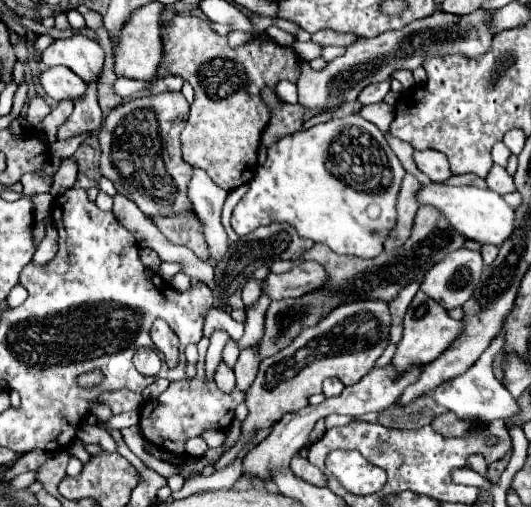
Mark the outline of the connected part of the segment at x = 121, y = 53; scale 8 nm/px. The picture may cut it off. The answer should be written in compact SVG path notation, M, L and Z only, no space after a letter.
M158 2L144 4L130 14L130 18L126 20L126 24L122 26L116 38L116 50L114 50L116 76L146 80L146 82L154 78L154 72L158 70L158 64L162 60L162 40L160 40L160 20L162 18L160 16L162 16L162 4Z

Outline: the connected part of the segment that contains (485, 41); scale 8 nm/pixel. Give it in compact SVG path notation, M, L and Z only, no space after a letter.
M476 10L470 16L446 16L444 12L436 12L434 16L410 22L402 30L390 30L376 38L360 38L356 44L346 48L344 56L338 56L320 72L312 70L308 62L302 62L302 74L296 86L298 86L298 104L306 108L304 120L336 104L346 104L356 100L362 88L366 88L374 80L380 82L390 78L394 70L400 70L400 68L414 70L422 66L422 60L426 56L432 56L432 54L446 56L446 54L458 54L458 52L462 52L464 56L486 54L492 44L492 34L484 24L484 16L486 16L484 10Z

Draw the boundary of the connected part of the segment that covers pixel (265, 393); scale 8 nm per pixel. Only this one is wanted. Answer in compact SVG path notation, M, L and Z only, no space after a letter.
M354 300L330 310L316 326L302 328L302 332L294 338L290 346L276 352L274 356L264 358L260 362L256 380L252 382L250 390L246 390L246 406L250 414L242 424L242 438L232 446L230 452L226 452L216 462L216 468L220 470L226 464L230 464L256 432L270 428L284 414L308 406L308 398L312 394L322 392L322 382L326 378L334 376L344 386L362 380L374 368L376 360L382 356L388 340L388 328L390 312L386 302Z

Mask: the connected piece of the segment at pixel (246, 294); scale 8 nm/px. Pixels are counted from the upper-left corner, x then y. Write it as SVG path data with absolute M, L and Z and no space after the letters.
M248 280L248 282L244 284L244 288L242 288L242 300L244 300L244 304L250 306L250 304L254 304L258 298L260 298L260 282Z

